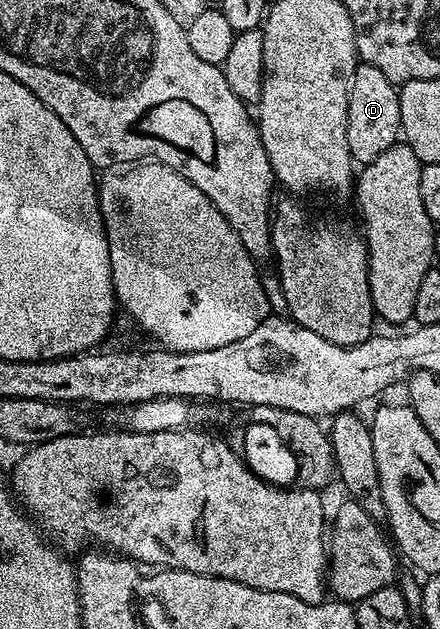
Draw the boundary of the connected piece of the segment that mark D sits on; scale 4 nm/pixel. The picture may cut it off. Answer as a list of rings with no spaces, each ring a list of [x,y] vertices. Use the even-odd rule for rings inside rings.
[[[360,62],[348,89],[348,151],[357,163],[373,162],[386,148],[397,145],[401,137],[400,91],[397,83],[386,80],[378,68]]]

